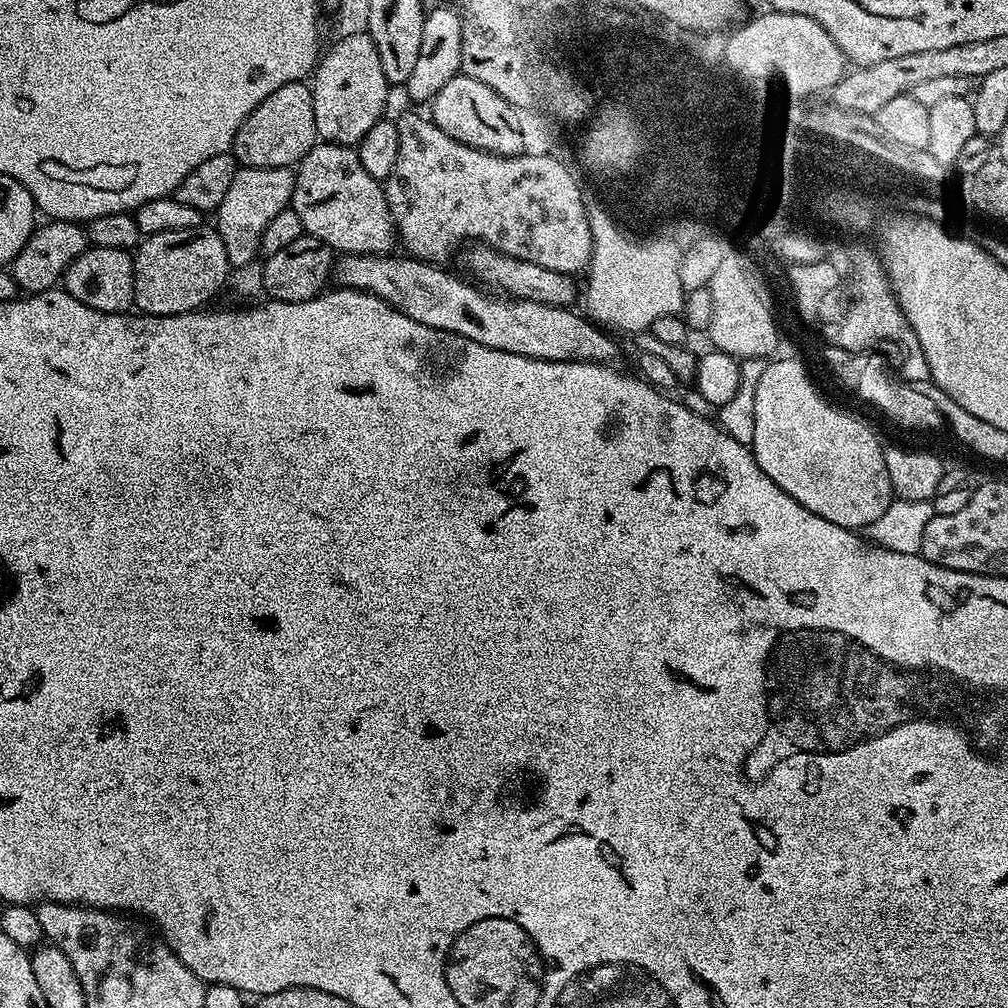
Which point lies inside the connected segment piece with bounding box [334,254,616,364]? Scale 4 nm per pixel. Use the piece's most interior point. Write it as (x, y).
(427, 293)

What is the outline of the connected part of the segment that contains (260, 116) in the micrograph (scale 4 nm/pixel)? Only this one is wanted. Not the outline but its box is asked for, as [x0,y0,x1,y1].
[230,80,318,168]

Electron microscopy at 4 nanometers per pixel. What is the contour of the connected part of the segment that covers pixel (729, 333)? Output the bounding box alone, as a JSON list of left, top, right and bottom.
[706,250,782,361]

